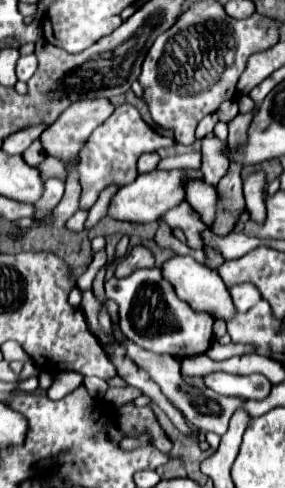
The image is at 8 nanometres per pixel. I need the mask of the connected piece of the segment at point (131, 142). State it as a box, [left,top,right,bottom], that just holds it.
[76,104,176,210]

